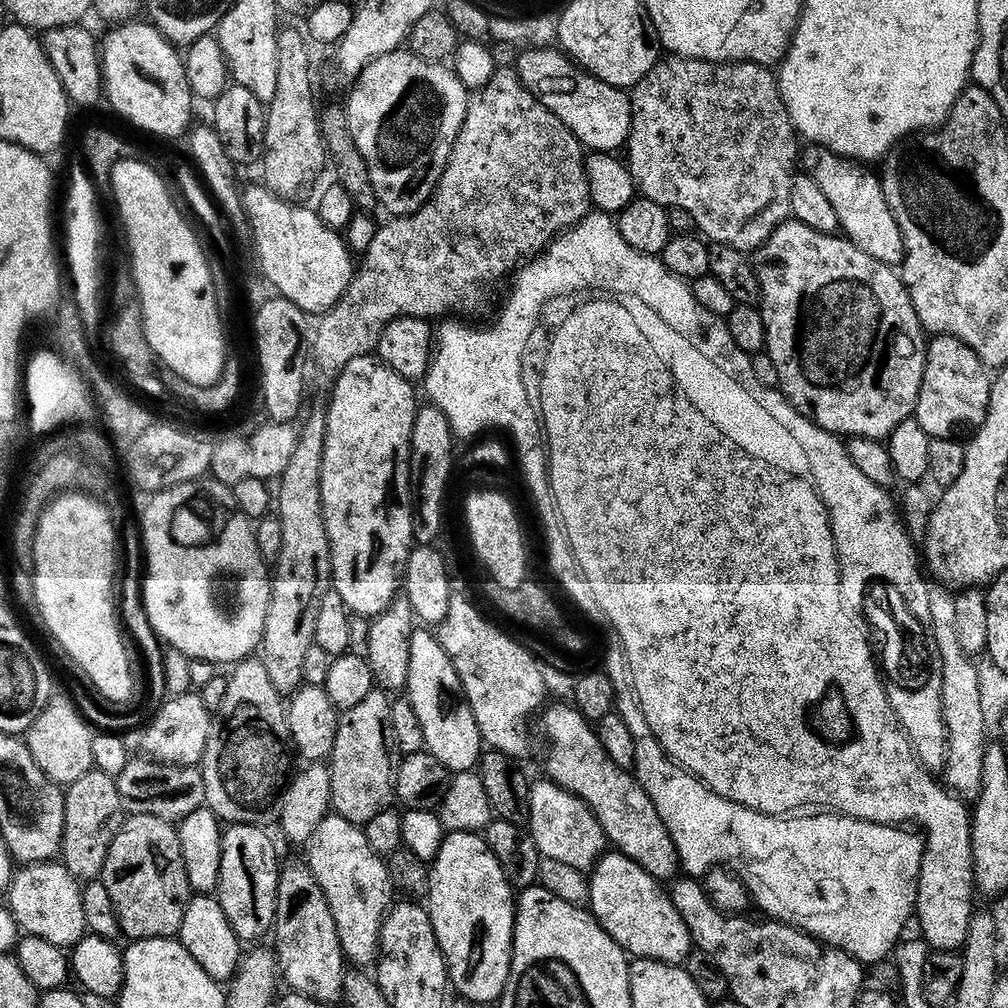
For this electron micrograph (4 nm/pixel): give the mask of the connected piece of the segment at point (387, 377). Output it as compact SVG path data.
M369 354L354 358L346 362L343 369L334 376L336 385L332 388L332 401L326 404L328 417L326 418L326 442L322 454L322 478L320 489L322 490L322 510L326 522L326 534L330 542L330 554L332 555L332 588L338 594L342 594L342 602L349 613L357 617L371 618L379 612L384 612L392 604L398 595L398 589L402 584L404 563L408 561L408 554L414 547L412 538L412 518L414 505L412 502L412 483L410 482L410 466L412 465L412 431L414 430L414 418L418 407L416 392L412 389L413 381L407 376L398 375L393 368L383 364L375 355Z

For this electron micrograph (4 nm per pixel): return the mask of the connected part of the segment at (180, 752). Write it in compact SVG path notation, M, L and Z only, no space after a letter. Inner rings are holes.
M196 690L181 696L168 696L165 701L157 710L156 717L153 720L151 717L139 733L140 748L144 751L141 753L162 764L199 765L204 757L206 742L210 738L210 730L214 723L213 713L208 711L201 693Z

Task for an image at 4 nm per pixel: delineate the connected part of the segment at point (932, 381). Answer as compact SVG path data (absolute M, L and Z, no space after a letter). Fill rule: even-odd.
M933 335L925 347L922 386L914 413L919 431L930 438L960 438L963 432L968 434L979 428L988 413L991 381L987 367L970 346L952 335Z

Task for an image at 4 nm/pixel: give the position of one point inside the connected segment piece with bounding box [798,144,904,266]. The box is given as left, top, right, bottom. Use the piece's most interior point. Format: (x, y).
(865, 217)

